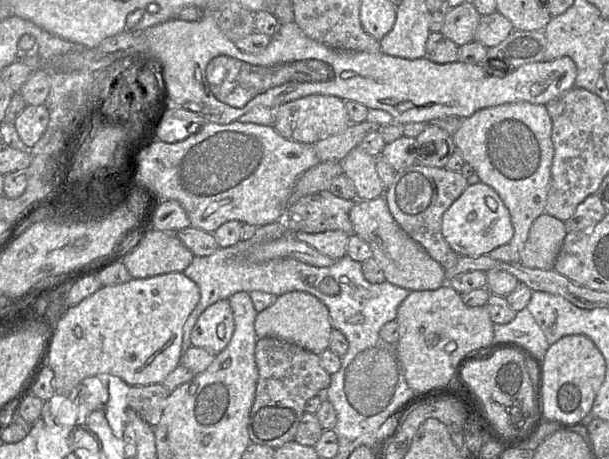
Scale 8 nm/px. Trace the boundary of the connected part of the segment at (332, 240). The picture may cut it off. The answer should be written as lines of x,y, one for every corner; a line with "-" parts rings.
330,230
320,233
293,233
294,237
304,242
320,253
338,260
346,255
349,235
340,230

